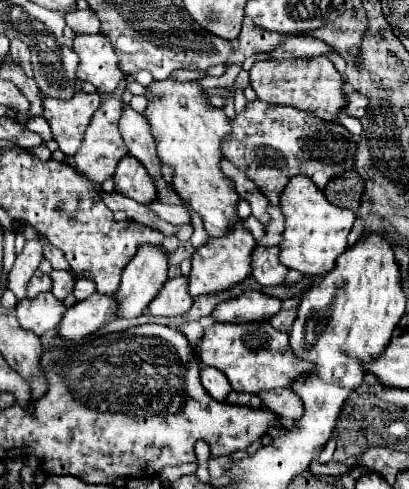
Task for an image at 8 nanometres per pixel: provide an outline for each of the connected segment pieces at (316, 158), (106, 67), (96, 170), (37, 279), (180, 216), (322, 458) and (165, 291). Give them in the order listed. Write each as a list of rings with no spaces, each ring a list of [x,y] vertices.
[[[255,99],[231,121],[231,133],[221,149],[237,169],[257,183],[271,205],[279,205],[285,185],[297,175],[309,177],[319,189],[323,189],[331,179],[351,171],[355,167],[357,143],[341,123],[327,123],[313,113]]]
[[[101,33],[77,35],[73,41],[73,51],[81,59],[77,69],[77,77],[81,81],[93,83],[101,95],[111,95],[117,91],[125,73],[121,71],[119,57],[107,37]]]
[[[109,97],[101,103],[101,107],[97,109],[97,113],[93,115],[93,121],[85,133],[85,139],[81,143],[81,149],[75,155],[75,165],[79,171],[83,171],[91,181],[95,183],[103,183],[105,179],[113,177],[119,161],[129,155],[129,149],[125,149],[125,141],[119,133],[119,119],[123,113],[123,101],[119,97]]]
[[[35,273],[27,285],[27,297],[29,299],[35,299],[39,293],[43,291],[51,291],[51,277],[49,275],[43,275],[43,273]]]
[[[153,201],[149,205],[151,213],[155,213],[159,219],[167,221],[167,223],[173,223],[173,225],[183,225],[183,223],[189,223],[189,211],[185,207],[175,207],[175,205],[163,205],[159,201]]]
[[[335,429],[332,433],[330,440],[327,442],[324,449],[318,456],[318,461],[320,463],[325,464],[333,459],[333,454],[337,446],[337,436],[338,436],[338,431],[337,429]]]
[[[175,277],[175,279],[167,279],[161,293],[149,303],[149,313],[159,317],[177,317],[177,315],[185,315],[191,305],[193,299],[189,297],[187,291],[187,279]]]

